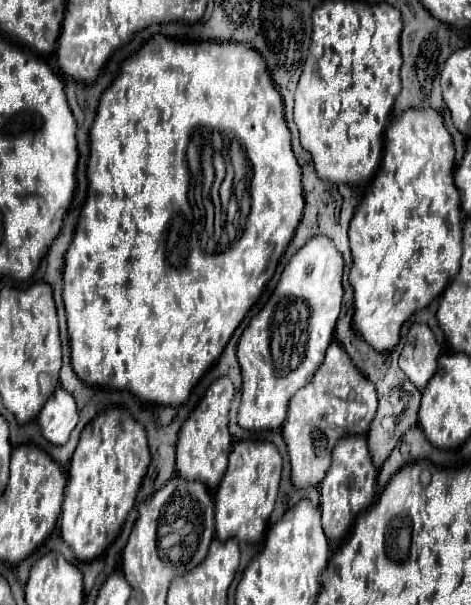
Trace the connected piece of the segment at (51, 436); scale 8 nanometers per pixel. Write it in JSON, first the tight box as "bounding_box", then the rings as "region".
{"bounding_box":[38,388,78,444],"region":[[[58,388],[42,406],[38,424],[46,440],[52,444],[66,444],[70,432],[78,424],[78,408],[74,396],[64,388]]]}

